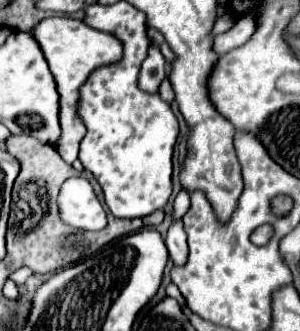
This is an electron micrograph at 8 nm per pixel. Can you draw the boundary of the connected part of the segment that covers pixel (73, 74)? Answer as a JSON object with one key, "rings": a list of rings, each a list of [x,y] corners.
{"rings":[[[71,17],[43,19],[35,27],[33,35],[43,45],[45,59],[49,63],[53,77],[57,79],[57,91],[61,95],[61,119],[59,121],[61,121],[63,133],[61,133],[61,139],[55,143],[55,147],[67,163],[73,163],[79,155],[81,139],[85,137],[85,123],[81,123],[81,117],[77,115],[79,87],[85,83],[85,79],[89,79],[91,71],[95,71],[97,67],[105,67],[109,63],[121,61],[121,51],[119,51],[121,47],[117,47],[115,35],[107,35],[103,31],[97,31],[97,29],[89,27],[85,21],[71,19]]]}

